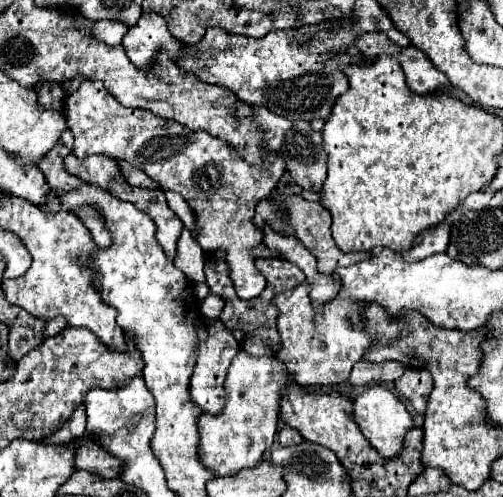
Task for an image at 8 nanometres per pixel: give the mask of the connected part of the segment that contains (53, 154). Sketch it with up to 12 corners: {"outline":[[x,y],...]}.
{"outline":[[65,129],[57,145],[37,163],[51,189],[73,189],[79,179],[63,167],[73,149]]}

